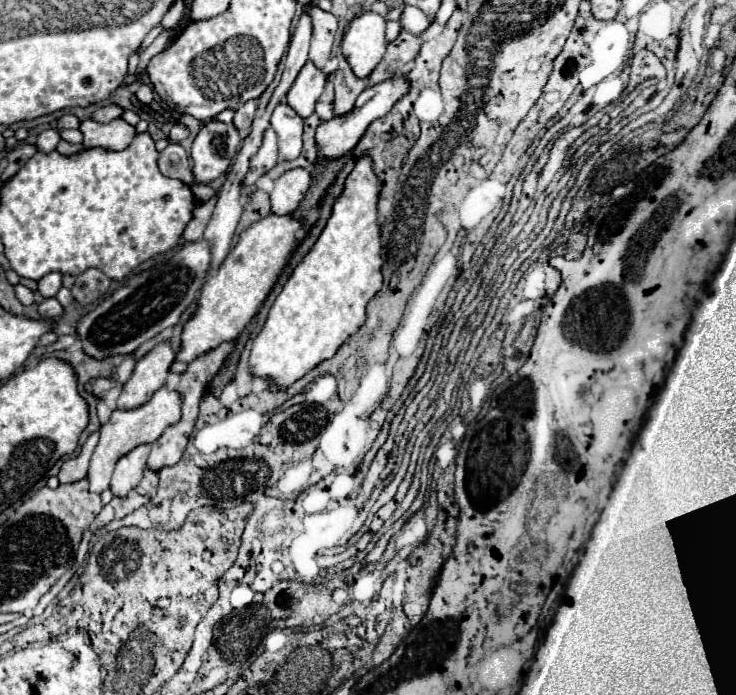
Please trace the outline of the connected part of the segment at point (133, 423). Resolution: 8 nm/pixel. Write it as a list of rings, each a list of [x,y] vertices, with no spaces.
[[[167,386],[159,388],[149,402],[143,406],[131,408],[131,410],[115,410],[111,414],[111,420],[101,426],[101,438],[99,444],[91,456],[89,462],[89,490],[101,494],[105,488],[109,488],[109,480],[113,474],[113,468],[121,456],[125,456],[129,450],[133,450],[139,444],[153,444],[167,426],[173,426],[181,418],[181,394],[177,390],[169,390]]]

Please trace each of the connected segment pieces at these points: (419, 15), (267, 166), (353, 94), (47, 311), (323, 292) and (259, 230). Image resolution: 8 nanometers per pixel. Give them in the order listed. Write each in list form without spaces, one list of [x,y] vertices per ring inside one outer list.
[[[405,6],[403,14],[401,14],[401,24],[403,24],[405,30],[419,34],[419,32],[423,32],[429,26],[429,18],[419,8]]]
[[[267,128],[265,134],[263,134],[263,142],[261,142],[261,148],[257,150],[257,154],[251,158],[251,164],[249,164],[249,172],[247,172],[247,178],[243,180],[247,186],[255,184],[261,174],[269,172],[279,160],[279,146],[277,146],[277,134],[275,130]]]
[[[341,56],[340,62],[340,68],[334,76],[335,97],[333,106],[335,106],[337,116],[347,114],[353,108],[355,98],[365,90],[365,80],[355,76],[343,56]]]
[[[45,298],[41,304],[39,304],[39,314],[43,320],[55,320],[63,314],[63,306],[55,300],[55,298]]]
[[[363,154],[363,158],[357,160],[353,172],[347,176],[343,192],[335,198],[325,228],[321,230],[311,250],[295,266],[281,294],[275,298],[263,330],[257,334],[253,342],[249,356],[253,376],[269,378],[279,388],[287,388],[303,374],[313,370],[319,362],[335,356],[337,348],[363,326],[365,306],[381,290],[383,282],[381,278],[383,244],[381,244],[381,226],[377,222],[377,200],[379,200],[379,178],[375,174],[375,168],[371,166],[371,156]]]
[[[269,214],[267,218],[251,224],[239,236],[237,246],[229,252],[223,264],[215,272],[211,272],[209,278],[205,280],[201,294],[197,298],[195,312],[183,326],[181,348],[175,356],[175,362],[171,364],[171,372],[183,374],[183,370],[187,370],[187,366],[195,358],[215,350],[223,342],[233,342],[239,336],[239,332],[255,316],[257,308],[267,298],[269,290],[273,288],[281,270],[285,268],[287,258],[297,244],[295,240],[297,230],[301,230],[299,220],[291,216]]]

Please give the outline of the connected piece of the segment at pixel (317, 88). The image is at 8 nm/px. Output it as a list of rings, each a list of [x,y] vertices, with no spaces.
[[[305,62],[291,90],[287,92],[287,104],[301,118],[307,118],[313,114],[315,102],[319,100],[323,88],[325,88],[325,74],[313,62]]]

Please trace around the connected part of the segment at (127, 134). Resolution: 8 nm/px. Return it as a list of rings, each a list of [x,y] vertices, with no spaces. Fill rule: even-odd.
[[[81,120],[79,130],[83,132],[83,148],[105,148],[105,150],[125,150],[135,138],[135,128],[123,120],[113,120],[101,124],[95,120]]]

